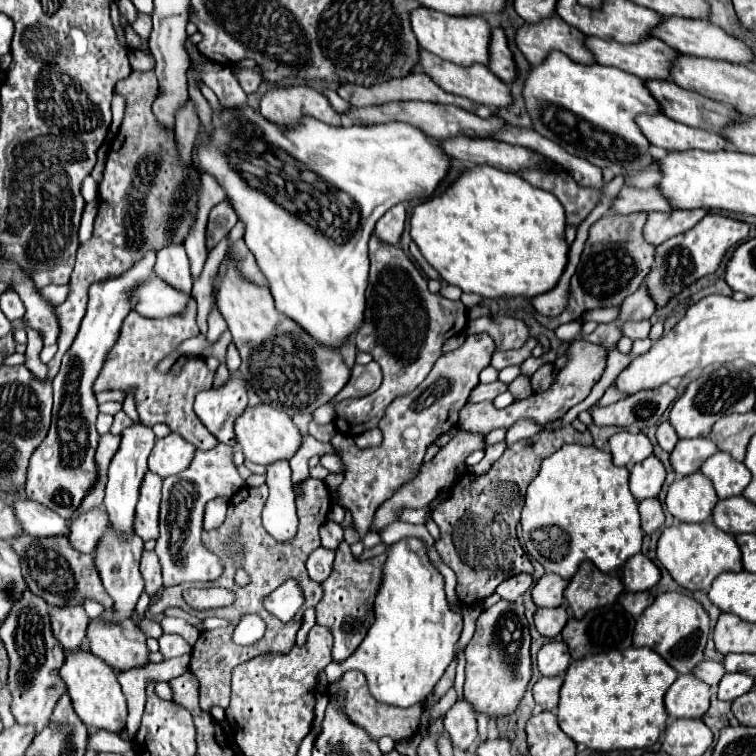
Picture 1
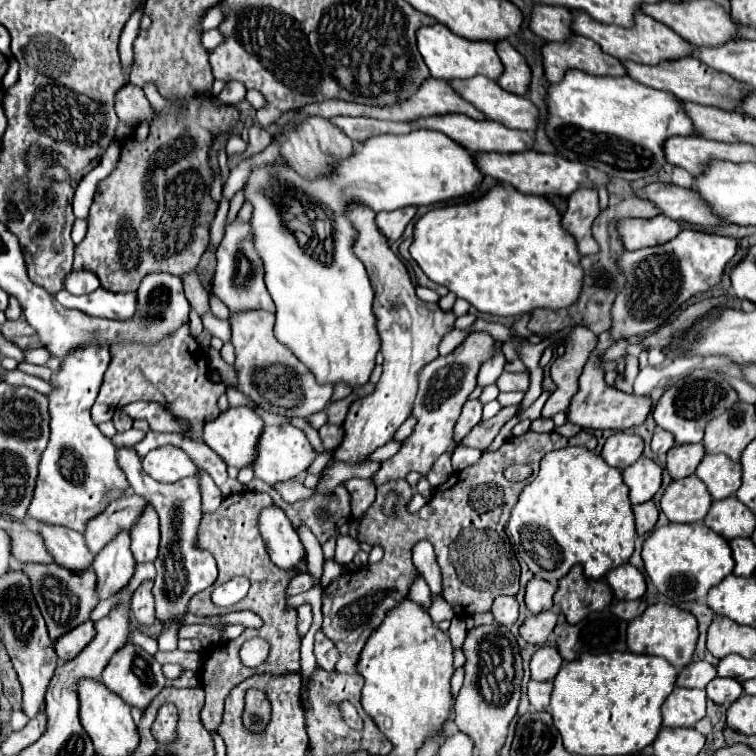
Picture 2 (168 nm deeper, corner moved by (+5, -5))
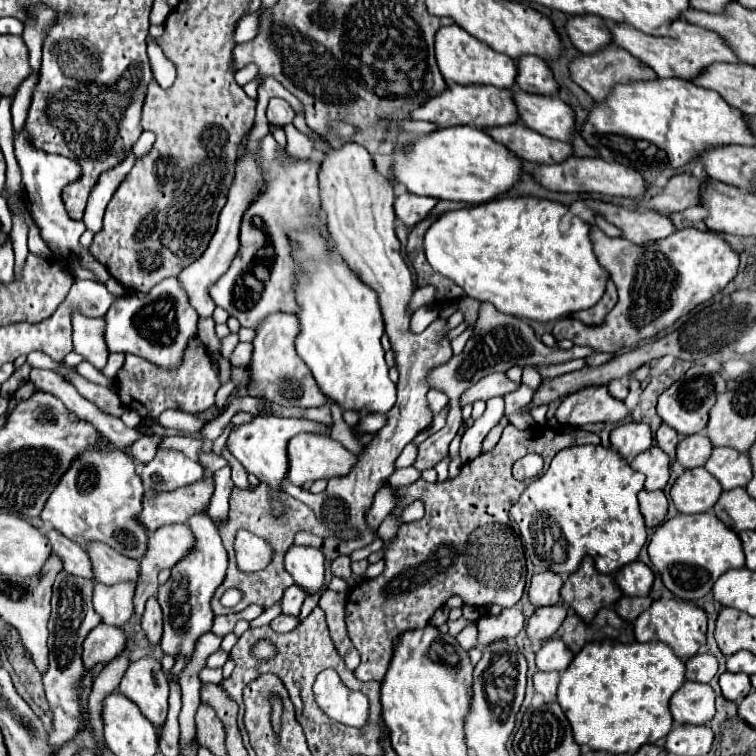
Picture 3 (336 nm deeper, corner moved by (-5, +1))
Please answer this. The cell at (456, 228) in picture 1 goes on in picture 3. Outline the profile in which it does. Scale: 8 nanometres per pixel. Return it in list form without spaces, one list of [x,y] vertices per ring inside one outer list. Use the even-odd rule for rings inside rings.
[[[532,196],[500,198],[486,204],[460,208],[456,212],[446,212],[428,228],[424,236],[426,258],[436,272],[454,280],[466,296],[480,302],[490,302],[502,314],[538,322],[558,320],[572,312],[592,308],[602,298],[610,278],[592,250],[590,224],[578,216],[568,220],[566,214],[568,206]]]

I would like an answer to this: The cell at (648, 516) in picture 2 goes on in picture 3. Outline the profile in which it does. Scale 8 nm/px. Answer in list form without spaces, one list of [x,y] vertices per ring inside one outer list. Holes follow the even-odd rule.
[[[642,490],[638,494],[638,500],[640,500],[640,510],[646,518],[646,526],[648,528],[660,526],[666,518],[666,512],[668,512],[668,502],[666,502],[664,492],[662,490],[656,490],[656,492]]]

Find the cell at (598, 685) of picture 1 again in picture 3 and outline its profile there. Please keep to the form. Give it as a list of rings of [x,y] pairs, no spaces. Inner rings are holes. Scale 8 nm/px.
[[[602,640],[602,642],[588,642],[576,656],[574,660],[570,662],[568,670],[562,672],[560,676],[560,684],[558,684],[558,704],[562,706],[570,726],[572,726],[572,732],[574,732],[574,740],[578,744],[586,744],[590,746],[592,750],[602,750],[602,752],[610,752],[610,754],[634,754],[640,746],[644,744],[650,744],[650,742],[658,742],[662,740],[670,730],[672,730],[672,714],[668,710],[668,700],[672,698],[672,694],[684,684],[684,662],[670,650],[670,646],[666,646],[664,642],[646,642],[646,644],[640,644],[640,642],[632,642],[632,644],[622,644],[622,642],[610,642],[610,640]]]

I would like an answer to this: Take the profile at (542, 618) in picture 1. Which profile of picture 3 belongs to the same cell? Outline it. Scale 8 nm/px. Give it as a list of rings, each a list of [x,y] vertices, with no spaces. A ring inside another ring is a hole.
[[[562,604],[536,608],[526,626],[528,638],[534,642],[552,638],[556,634],[556,630],[560,628],[560,624],[564,622],[564,618],[566,618],[566,608]]]

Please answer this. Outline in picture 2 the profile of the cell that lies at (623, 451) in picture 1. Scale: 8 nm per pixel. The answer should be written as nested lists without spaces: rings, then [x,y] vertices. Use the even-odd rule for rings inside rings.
[[[616,432],[606,440],[602,448],[602,458],[610,466],[624,470],[642,456],[642,450],[644,450],[644,442],[640,436]]]

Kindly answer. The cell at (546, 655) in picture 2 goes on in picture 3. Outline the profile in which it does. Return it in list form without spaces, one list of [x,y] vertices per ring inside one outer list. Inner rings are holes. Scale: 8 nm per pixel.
[[[552,638],[544,642],[544,646],[536,652],[536,668],[544,672],[550,672],[550,670],[564,672],[572,662],[572,658],[574,654],[568,650],[568,646],[560,638]]]

